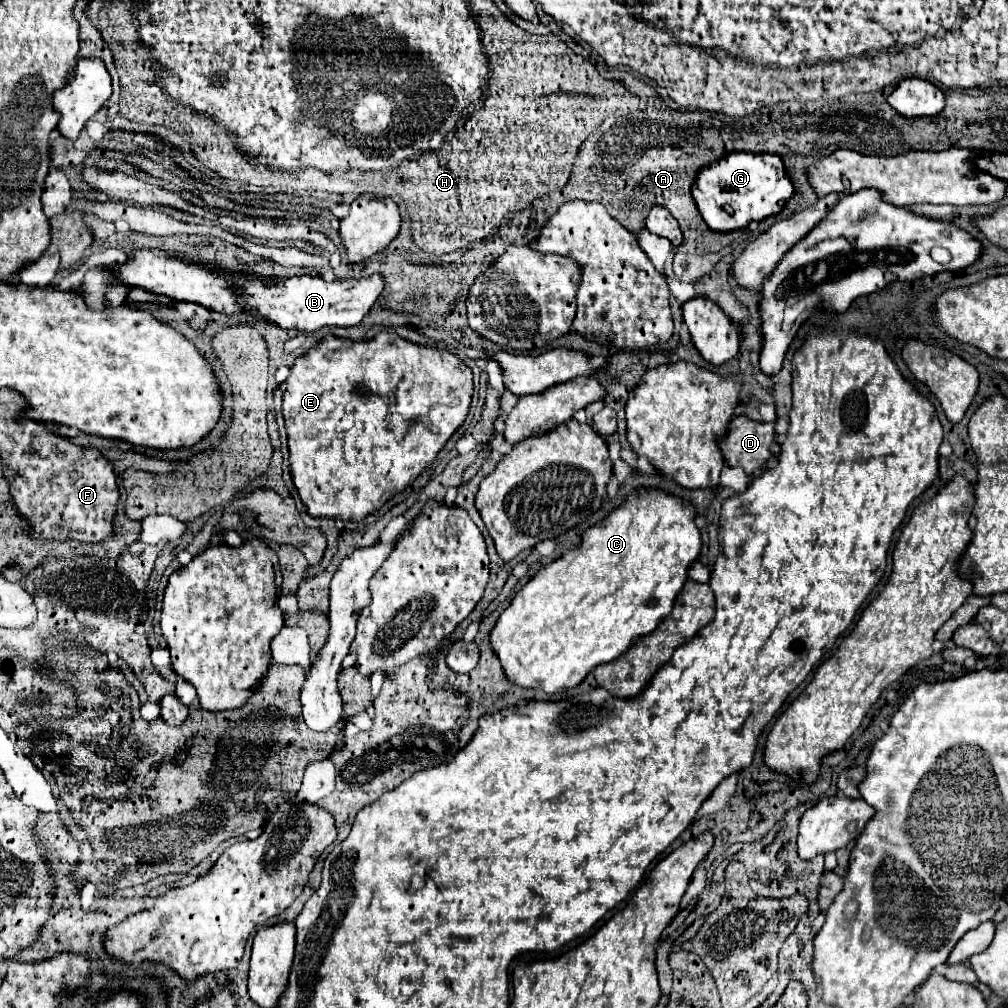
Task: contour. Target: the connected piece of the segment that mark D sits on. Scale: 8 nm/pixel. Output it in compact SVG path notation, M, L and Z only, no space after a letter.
M735 416L729 422L727 434L719 440L719 448L721 448L725 464L727 466L741 466L749 476L753 472L761 470L771 458L771 444L775 442L773 426L775 426L775 422L757 422L757 420L745 418L745 416Z

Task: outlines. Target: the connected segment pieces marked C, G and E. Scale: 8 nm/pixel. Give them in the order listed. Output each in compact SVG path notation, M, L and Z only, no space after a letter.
M651 490L651 492L639 492L639 494L631 494L627 498L625 504L621 504L619 508L615 508L605 520L603 524L599 526L593 526L589 528L585 534L583 534L583 542L581 546L577 548L571 548L567 550L559 560L555 560L553 564L541 568L513 598L511 606L499 616L493 632L491 632L491 646L495 650L495 654L499 656L501 664L503 664L503 670L507 672L507 678L513 682L513 684L519 684L523 688L539 688L547 694L557 694L557 692L563 692L567 688L573 688L577 686L597 664L603 664L603 662L611 662L615 658L619 658L619 654L623 654L637 638L645 636L645 634L651 634L657 624L671 612L673 608L673 600L675 596L679 594L679 590L683 588L683 584L687 582L687 570L691 568L691 564L695 562L695 558L699 556L699 550L701 550L701 534L699 534L699 528L695 526L693 522L695 518L695 508L691 502L687 500L681 500L681 498L675 498L675 496L669 496L665 492L657 492L657 490Z
M729 152L713 164L705 164L691 186L691 196L705 224L715 232L731 232L745 228L753 220L779 214L783 204L791 200L795 188L783 170L783 162L775 154Z
M379 332L371 340L347 340L347 338L337 338L333 334L327 334L317 346L313 346L307 354L295 360L291 374L285 382L285 392L283 392L283 416L285 416L285 426L289 434L289 462L291 462L291 476L297 486L297 492L301 496L301 502L305 504L305 510L309 512L311 518L341 518L341 520L353 520L359 522L379 510L391 496L403 492L409 488L415 478L437 458L437 454L445 448L447 440L453 436L453 432L465 422L469 404L473 396L473 372L469 366L461 362L461 358L445 348L433 348L433 346L421 346L413 344L395 332Z

